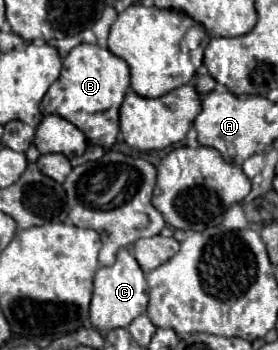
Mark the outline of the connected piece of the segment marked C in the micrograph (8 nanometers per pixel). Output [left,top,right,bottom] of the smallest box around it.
[90,249,148,331]

